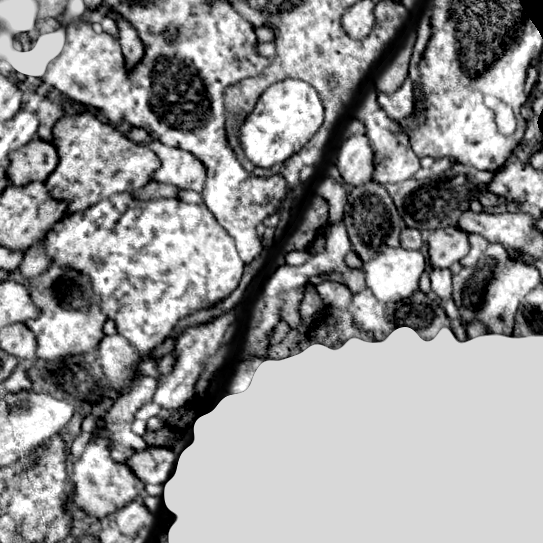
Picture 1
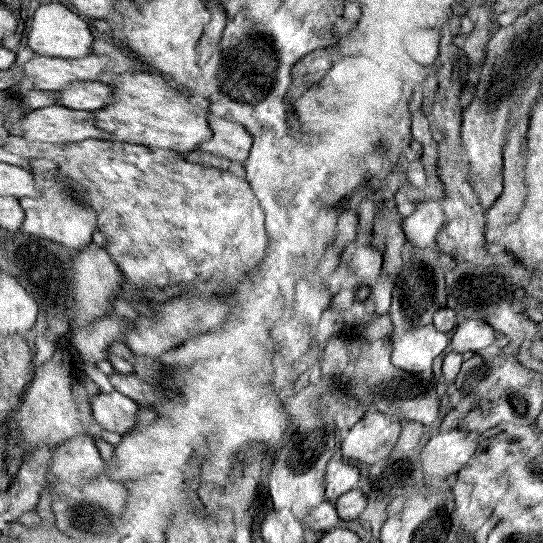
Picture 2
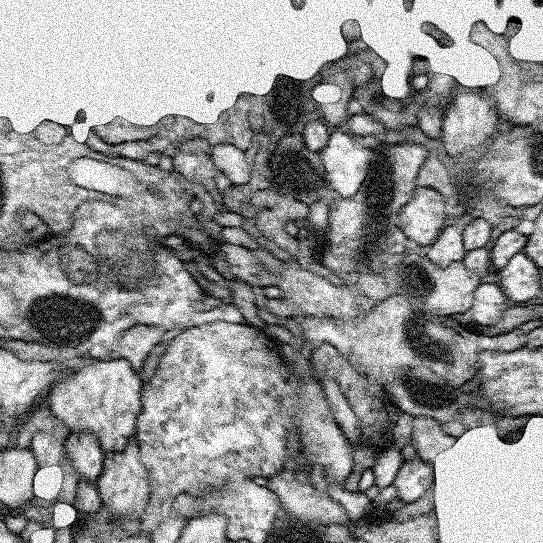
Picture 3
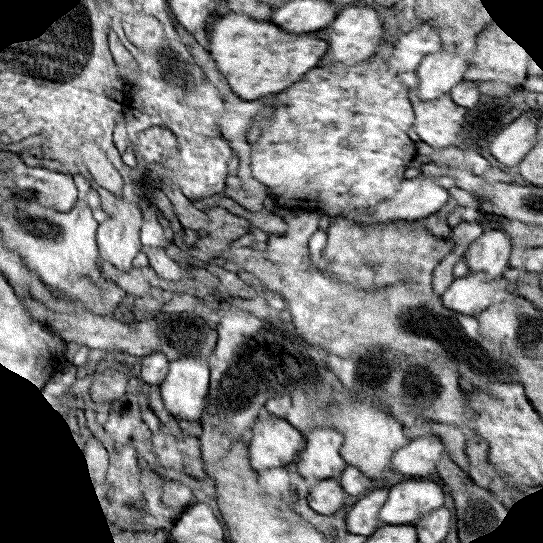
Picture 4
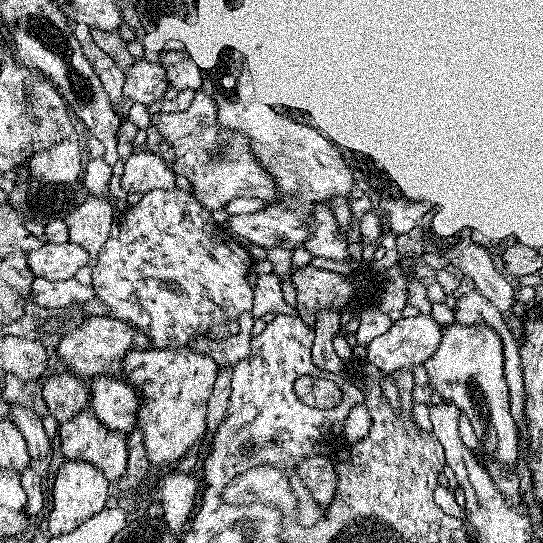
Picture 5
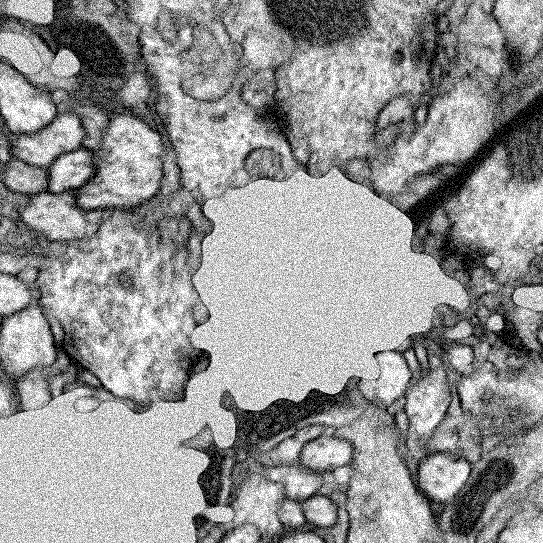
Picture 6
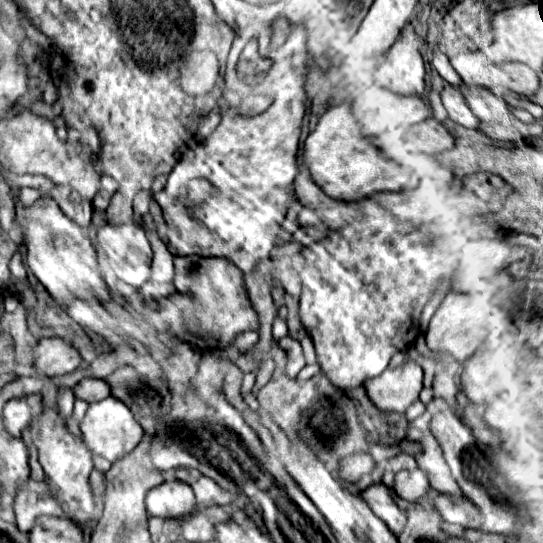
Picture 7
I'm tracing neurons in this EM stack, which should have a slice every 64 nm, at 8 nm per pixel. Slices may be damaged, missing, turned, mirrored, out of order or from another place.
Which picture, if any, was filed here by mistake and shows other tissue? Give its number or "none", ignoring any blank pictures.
none

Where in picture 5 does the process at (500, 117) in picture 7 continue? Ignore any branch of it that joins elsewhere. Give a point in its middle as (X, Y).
(5, 444)

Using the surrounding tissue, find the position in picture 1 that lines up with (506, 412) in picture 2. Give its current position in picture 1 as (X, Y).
(525, 328)

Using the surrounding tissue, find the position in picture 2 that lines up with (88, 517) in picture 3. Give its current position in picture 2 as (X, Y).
(24, 99)

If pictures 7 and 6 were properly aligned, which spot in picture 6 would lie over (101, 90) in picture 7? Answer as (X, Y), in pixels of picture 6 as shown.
(384, 61)

